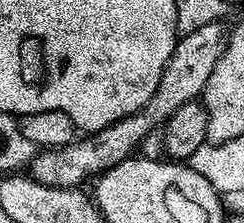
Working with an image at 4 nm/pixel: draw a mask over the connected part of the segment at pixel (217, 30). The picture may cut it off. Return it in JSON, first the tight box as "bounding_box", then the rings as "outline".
{"bounding_box":[31,21,227,189],"outline":[[[218,21],[211,25],[203,25],[203,29],[195,29],[195,33],[180,36],[163,69],[163,77],[151,101],[147,101],[147,105],[143,105],[141,111],[123,117],[103,129],[86,134],[62,147],[38,150],[31,164],[31,178],[36,183],[42,183],[48,187],[77,189],[82,186],[81,182],[88,175],[96,177],[101,172],[109,171],[115,165],[119,165],[124,159],[130,158],[148,135],[154,134],[171,115],[174,115],[183,105],[194,102],[204,92],[207,77],[211,77],[211,69],[215,69],[219,57],[227,46],[227,27],[225,31],[223,24],[224,22]]]}

